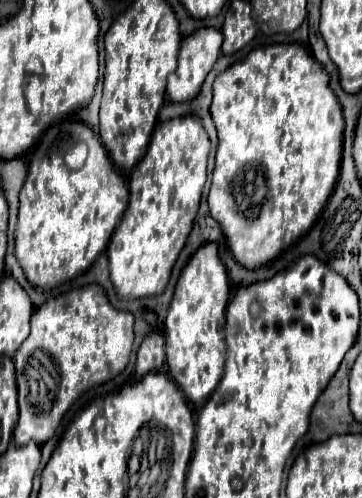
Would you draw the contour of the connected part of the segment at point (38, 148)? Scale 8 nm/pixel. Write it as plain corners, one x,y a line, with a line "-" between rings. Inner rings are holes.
60,120
52,124
46,134
36,142
36,146
28,152
28,178
20,192
20,208
18,208
18,224
16,224
16,260
26,272
26,278
32,286
40,290
52,290
66,280
86,272
96,256
108,246
110,234
116,224
124,216
128,208
128,188
122,174
112,166
104,144
94,134
94,130
80,120
-
84,142
88,146
88,158
82,168
70,170
64,162
66,150
74,144

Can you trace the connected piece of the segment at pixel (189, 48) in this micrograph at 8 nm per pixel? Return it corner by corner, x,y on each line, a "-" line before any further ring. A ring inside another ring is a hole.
202,28
186,36
178,54
178,68
168,76
166,94
172,102
194,98
214,62
220,56
222,32
216,28

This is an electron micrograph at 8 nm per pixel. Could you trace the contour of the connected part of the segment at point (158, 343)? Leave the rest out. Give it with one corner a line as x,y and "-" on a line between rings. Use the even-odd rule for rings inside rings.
150,332
136,354
136,376
144,376
148,372
154,372
164,362
164,336
160,332

